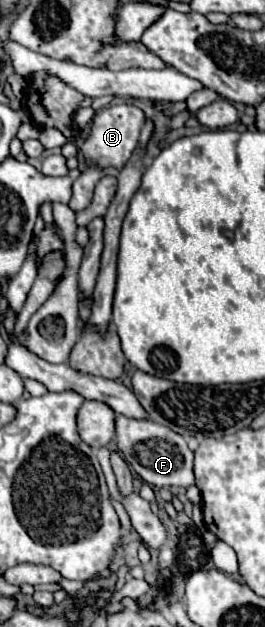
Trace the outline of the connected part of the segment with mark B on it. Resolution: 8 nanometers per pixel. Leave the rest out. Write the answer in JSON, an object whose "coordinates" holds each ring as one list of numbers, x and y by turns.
{"coordinates":[[122,103,122,105,106,107,94,117,90,135,84,139,84,145,82,145,84,155,88,159,94,159,96,167,122,167,132,157,134,149,138,147,138,139,140,139,144,121,146,121,144,113,134,105]]}

